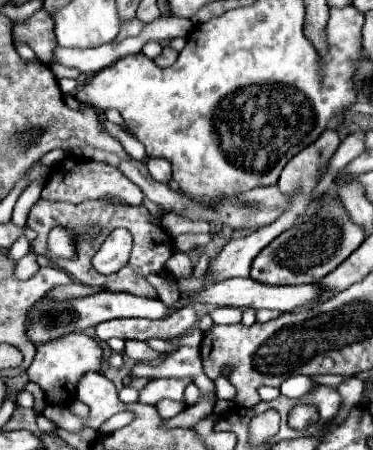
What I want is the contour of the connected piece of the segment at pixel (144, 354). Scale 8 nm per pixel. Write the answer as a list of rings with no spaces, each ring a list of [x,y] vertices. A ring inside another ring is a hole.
[[[127,342],[125,344],[125,354],[131,356],[135,362],[151,362],[151,360],[161,356],[159,352],[147,348],[145,342]]]

